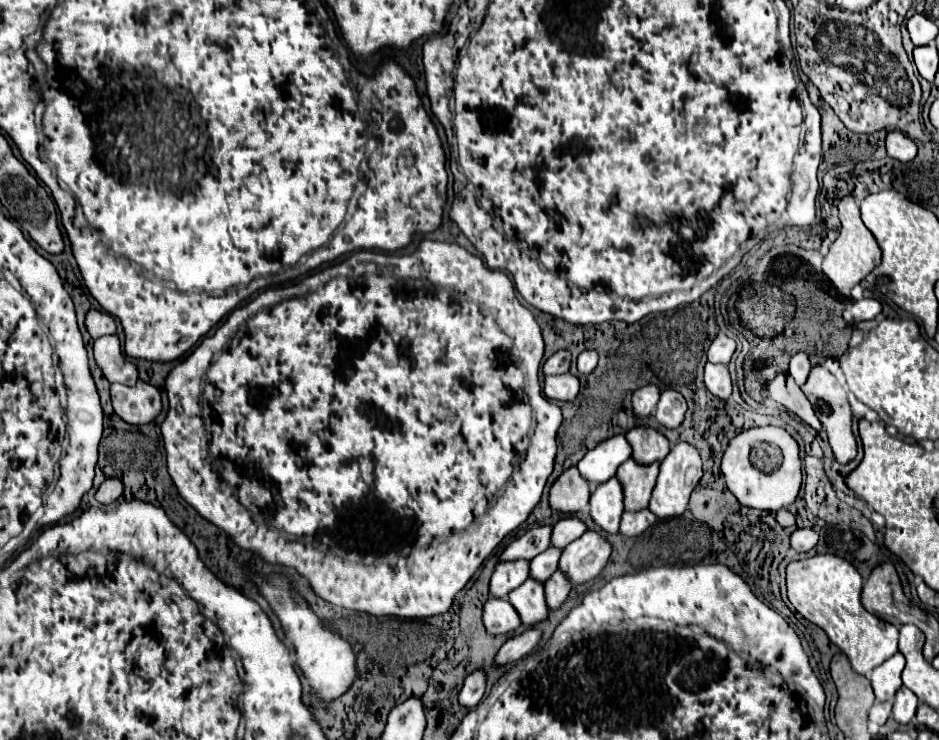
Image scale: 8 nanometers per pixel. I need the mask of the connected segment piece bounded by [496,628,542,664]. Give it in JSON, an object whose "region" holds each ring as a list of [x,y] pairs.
{"region":[[[526,628],[522,632],[514,634],[512,638],[506,640],[506,644],[496,654],[496,664],[508,664],[508,662],[516,662],[516,660],[524,658],[526,654],[532,652],[534,646],[538,646],[540,638],[542,638],[540,628]]]}

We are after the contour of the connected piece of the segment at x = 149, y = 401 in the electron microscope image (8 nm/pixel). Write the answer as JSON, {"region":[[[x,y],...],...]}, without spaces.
{"region":[[[138,380],[138,384],[132,388],[124,384],[112,384],[110,396],[116,414],[128,424],[148,424],[162,410],[158,388],[142,380]]]}

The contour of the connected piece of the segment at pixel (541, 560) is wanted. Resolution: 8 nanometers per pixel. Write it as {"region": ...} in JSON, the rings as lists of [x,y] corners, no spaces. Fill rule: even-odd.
{"region":[[[548,548],[544,554],[536,556],[530,564],[530,576],[540,580],[540,582],[546,582],[552,572],[558,568],[558,562],[560,562],[560,556],[562,556],[562,550],[560,548]]]}

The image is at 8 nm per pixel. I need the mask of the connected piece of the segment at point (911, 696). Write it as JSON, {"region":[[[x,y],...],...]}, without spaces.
{"region":[[[900,688],[896,692],[896,702],[894,702],[894,720],[900,724],[908,724],[914,716],[916,716],[916,708],[918,708],[918,698],[912,690],[908,688]]]}

